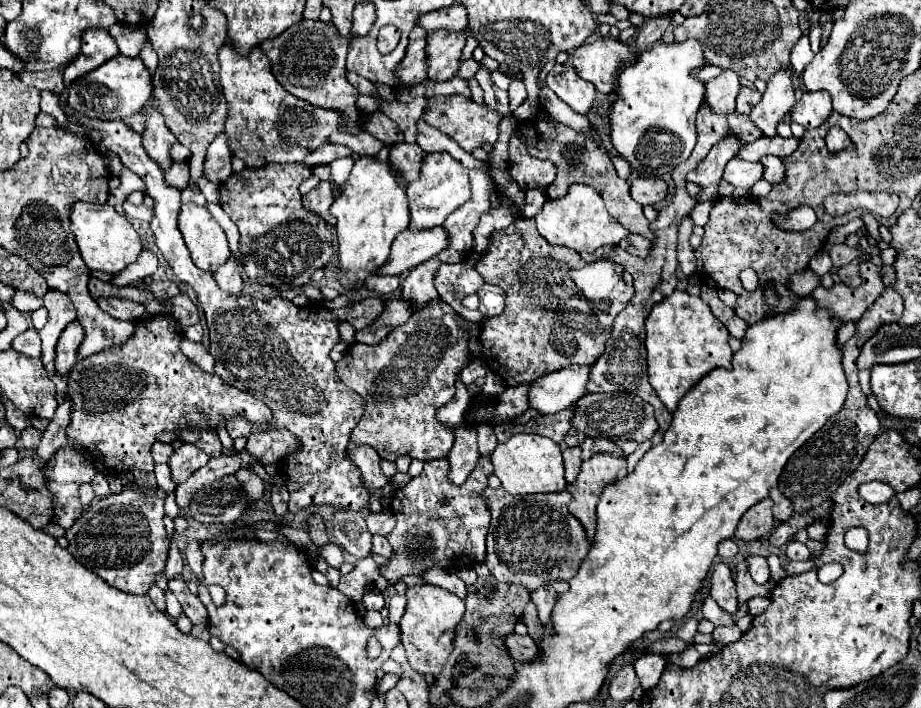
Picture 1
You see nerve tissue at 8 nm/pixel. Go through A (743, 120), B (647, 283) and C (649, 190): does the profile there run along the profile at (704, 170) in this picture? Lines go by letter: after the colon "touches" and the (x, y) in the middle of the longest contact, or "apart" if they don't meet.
A: touches (738, 138)
B: touches (706, 155)
C: apart

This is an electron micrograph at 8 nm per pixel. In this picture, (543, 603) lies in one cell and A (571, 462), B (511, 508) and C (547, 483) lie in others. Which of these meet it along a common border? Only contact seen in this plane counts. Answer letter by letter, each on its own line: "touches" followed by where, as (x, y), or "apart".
A: apart
B: touches (549, 583)
C: apart

